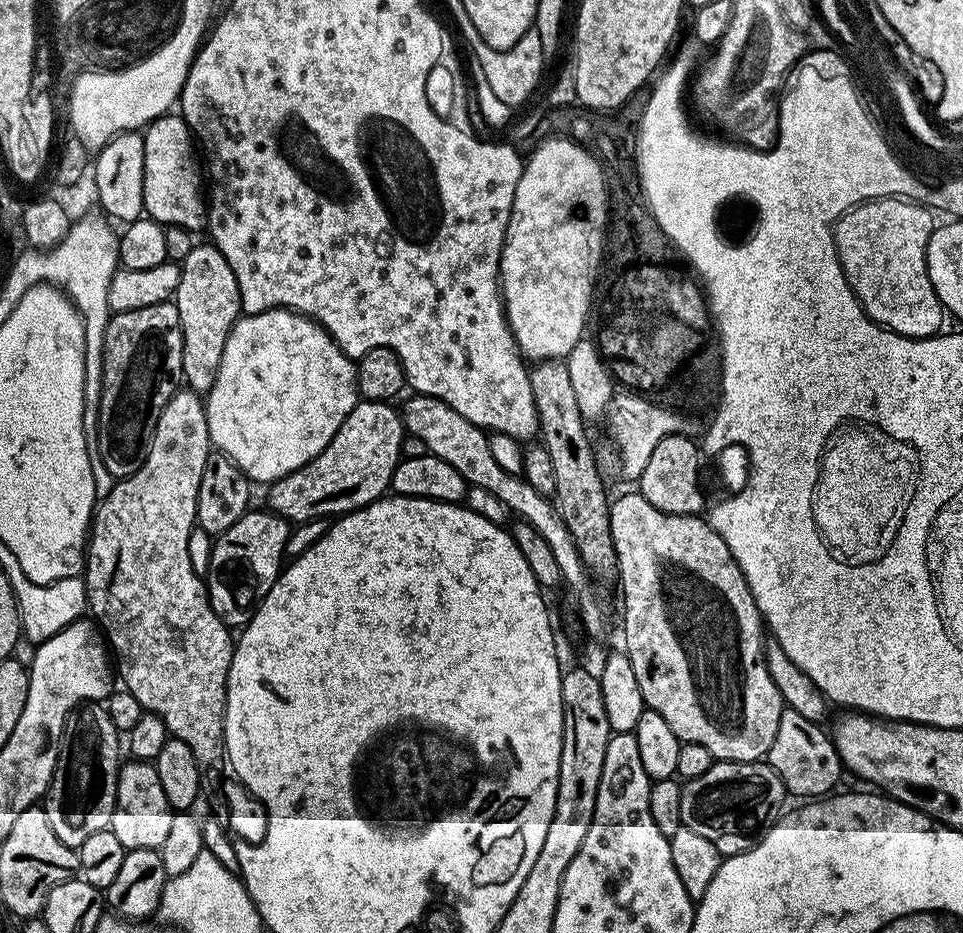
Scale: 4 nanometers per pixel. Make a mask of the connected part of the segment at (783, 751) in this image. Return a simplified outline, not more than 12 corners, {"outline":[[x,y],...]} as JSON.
{"outline":[[782,714],[766,762],[785,789],[824,798],[842,765],[832,737]]}

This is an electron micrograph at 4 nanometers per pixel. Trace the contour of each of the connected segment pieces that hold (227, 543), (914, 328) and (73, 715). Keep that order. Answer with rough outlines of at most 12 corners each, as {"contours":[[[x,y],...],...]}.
{"contours":[[[244,512],[212,542],[214,614],[248,623],[282,571],[290,524]],[[881,197],[833,225],[876,324],[924,339],[946,309],[923,203]],[[107,707],[71,712],[42,800],[79,850],[116,809],[122,736]]]}

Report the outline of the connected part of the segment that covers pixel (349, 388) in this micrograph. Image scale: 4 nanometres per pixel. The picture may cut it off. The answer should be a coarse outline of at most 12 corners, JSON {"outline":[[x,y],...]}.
{"outline":[[286,308],[241,315],[213,449],[268,486],[357,402],[356,364]]}

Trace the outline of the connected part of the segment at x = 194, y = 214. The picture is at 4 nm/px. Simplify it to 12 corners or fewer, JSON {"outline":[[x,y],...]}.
{"outline":[[184,117],[147,125],[144,212],[194,234],[202,168]]}

